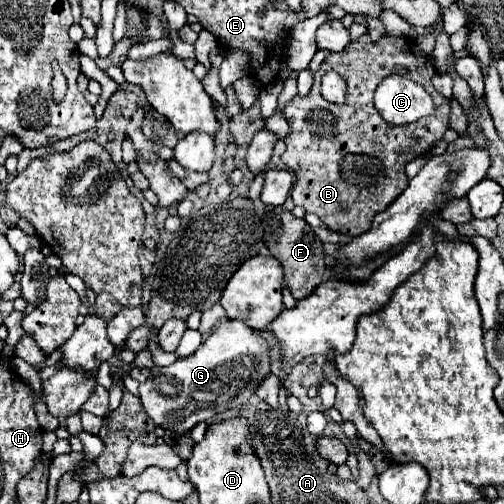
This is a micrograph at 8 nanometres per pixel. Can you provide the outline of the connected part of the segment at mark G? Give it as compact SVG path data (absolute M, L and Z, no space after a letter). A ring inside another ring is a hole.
M227 319L211 331L193 355L179 357L169 367L153 367L149 379L139 385L139 399L155 425L183 435L197 423L247 403L255 393L253 389L269 373L269 361L267 343L247 325Z

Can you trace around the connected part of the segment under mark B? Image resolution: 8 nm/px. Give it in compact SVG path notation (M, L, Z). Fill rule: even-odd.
M361 35L357 41L351 41L351 45L347 45L347 49L343 53L329 53L327 59L321 63L321 67L315 71L315 83L311 87L311 91L305 97L295 95L281 111L283 117L289 123L289 135L285 137L285 153L281 155L281 161L291 169L291 173L295 175L295 185L291 191L291 199L295 205L305 207L305 211L315 213L325 227L329 227L331 231L343 233L343 235L363 235L371 229L373 217L377 213L381 213L383 209L387 209L407 187L409 177L405 173L405 165L409 161L413 161L415 157L427 153L437 141L443 139L443 133L449 129L449 115L451 115L451 99L439 95L435 91L435 87L431 85L431 77L437 73L433 61L429 55L425 55L419 45L415 43L415 39L411 37L381 37L377 43L373 43L369 39L369 35ZM325 71L337 71L339 75L343 75L347 79L347 101L343 105L335 105L323 99L319 85L321 85L321 75ZM391 73L403 75L419 85L423 85L437 109L433 117L423 117L419 121L407 123L407 125L391 125L387 123L379 111L373 105L373 93L377 89L377 85L389 77Z

